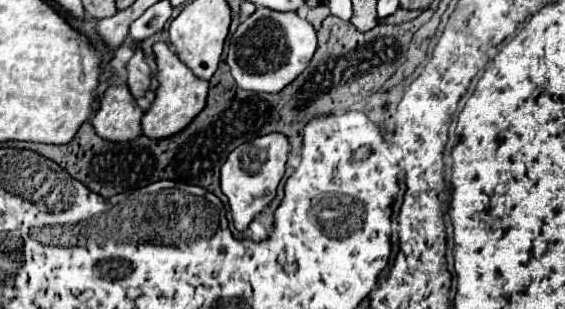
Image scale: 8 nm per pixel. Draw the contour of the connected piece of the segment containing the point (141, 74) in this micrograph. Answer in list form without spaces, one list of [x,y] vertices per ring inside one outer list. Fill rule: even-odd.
[[[136,48],[134,56],[128,60],[126,72],[128,72],[128,88],[130,88],[132,96],[142,96],[150,88],[152,70],[146,64],[146,58],[140,48]]]

